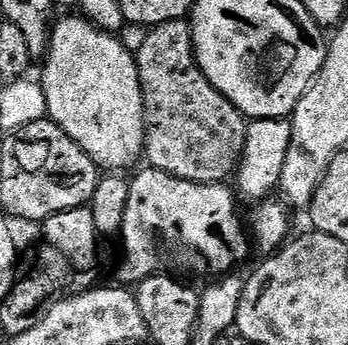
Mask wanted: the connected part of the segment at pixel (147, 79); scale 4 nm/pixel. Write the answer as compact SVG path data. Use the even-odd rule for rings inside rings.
M187 18L150 27L143 47L137 51L139 79L143 89L143 114L147 120L145 158L154 169L190 182L222 182L234 175L243 158L248 119L205 76L195 58L195 41Z

